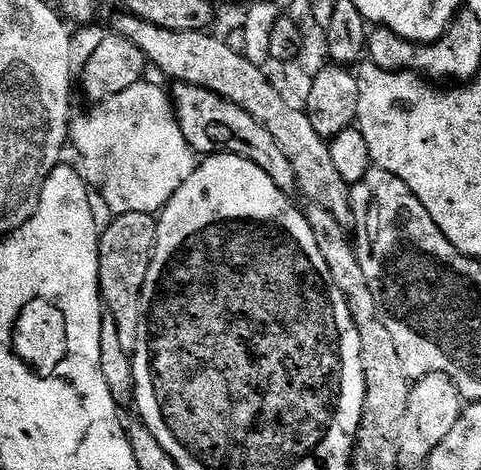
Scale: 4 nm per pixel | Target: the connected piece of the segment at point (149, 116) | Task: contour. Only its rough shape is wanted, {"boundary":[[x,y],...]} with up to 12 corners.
{"boundary":[[149,81],[78,114],[70,144],[117,217],[158,214],[197,154]]}

